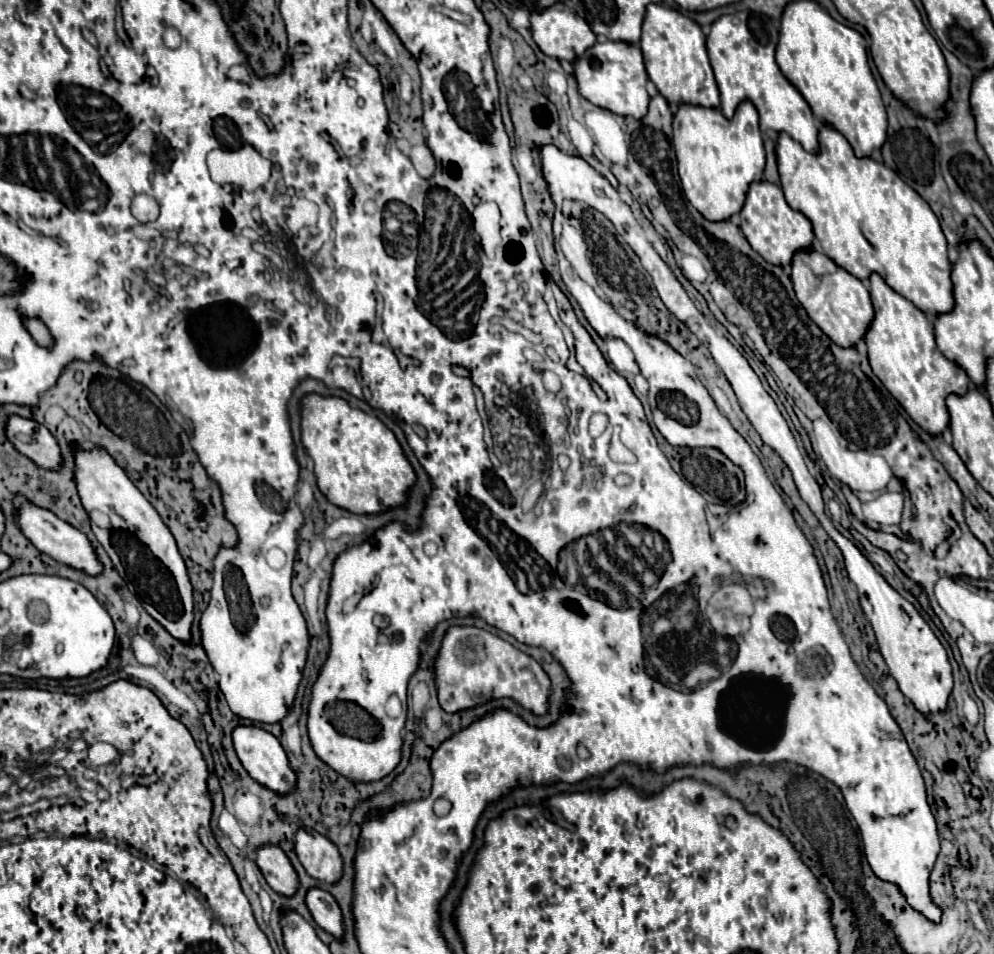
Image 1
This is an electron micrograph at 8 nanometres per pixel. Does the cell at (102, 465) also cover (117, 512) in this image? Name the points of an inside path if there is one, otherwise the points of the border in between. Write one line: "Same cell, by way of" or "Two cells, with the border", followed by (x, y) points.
Same cell, by way of (112, 489)

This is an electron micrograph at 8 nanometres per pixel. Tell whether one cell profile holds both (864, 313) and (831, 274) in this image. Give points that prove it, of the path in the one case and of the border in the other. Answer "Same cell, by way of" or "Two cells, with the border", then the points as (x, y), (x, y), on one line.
Same cell, by way of (839, 298)

